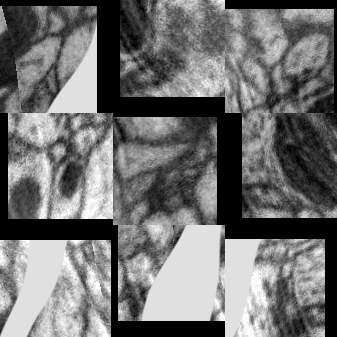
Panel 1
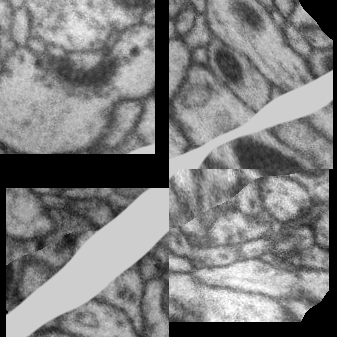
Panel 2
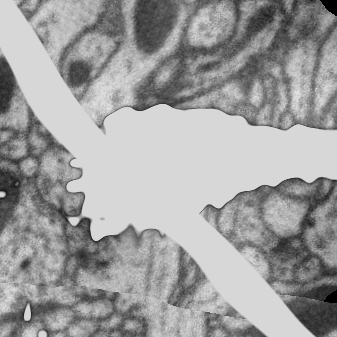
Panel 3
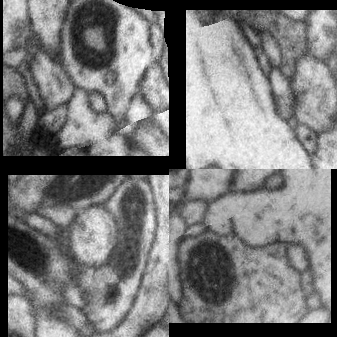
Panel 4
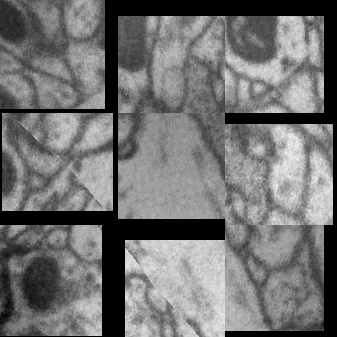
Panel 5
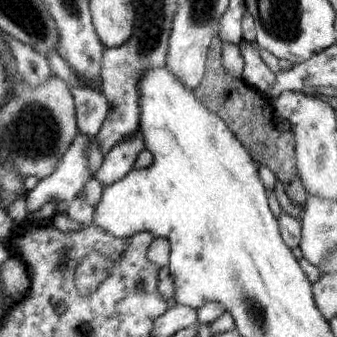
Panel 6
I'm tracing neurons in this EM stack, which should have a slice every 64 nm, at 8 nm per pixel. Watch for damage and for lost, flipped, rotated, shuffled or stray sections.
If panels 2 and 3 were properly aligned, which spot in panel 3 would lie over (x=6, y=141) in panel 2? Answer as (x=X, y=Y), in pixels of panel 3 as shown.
(x=168, y=291)

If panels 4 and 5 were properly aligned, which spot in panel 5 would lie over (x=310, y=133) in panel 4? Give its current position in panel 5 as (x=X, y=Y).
(x=259, y=262)

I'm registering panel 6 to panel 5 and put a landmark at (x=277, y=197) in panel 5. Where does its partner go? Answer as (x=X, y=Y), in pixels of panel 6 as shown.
(x=311, y=174)

